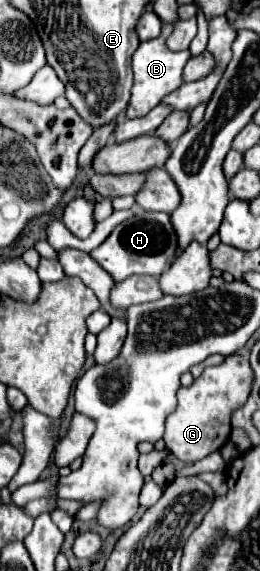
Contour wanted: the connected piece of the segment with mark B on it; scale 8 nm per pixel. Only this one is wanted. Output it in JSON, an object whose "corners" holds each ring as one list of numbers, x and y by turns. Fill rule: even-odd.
{"corners":[[163,24,161,34,153,40,141,42,137,52,133,54,133,74,135,74,135,82,131,88,131,102,127,108,127,118,141,118,147,116,149,110,153,110,167,94,171,94,173,90,177,90,183,84,183,68,187,64,187,60,191,58,189,50,183,52,171,52,165,46,167,36,171,34,173,24]]}

